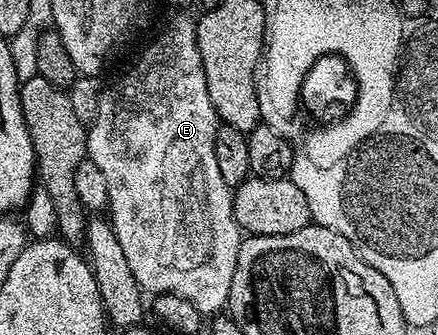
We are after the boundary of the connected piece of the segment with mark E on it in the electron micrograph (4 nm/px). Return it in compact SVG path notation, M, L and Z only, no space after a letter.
M177 16L140 53L139 60L112 87L104 89L99 112L89 123L87 153L105 177L109 222L142 290L155 295L176 294L191 302L203 317L214 317L227 307L241 228L235 220L233 188L225 185L217 166L215 138L220 122L213 101L209 101L195 24L194 18Z

